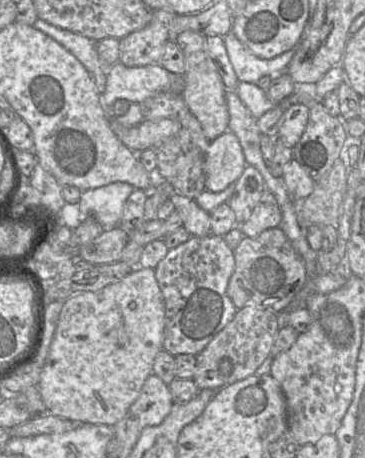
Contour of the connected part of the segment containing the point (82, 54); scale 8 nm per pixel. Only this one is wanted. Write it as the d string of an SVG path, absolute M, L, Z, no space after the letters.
M39 18L34 22L33 26L70 51L89 73L107 73L109 67L103 64L97 53L97 41L81 34L61 29Z

